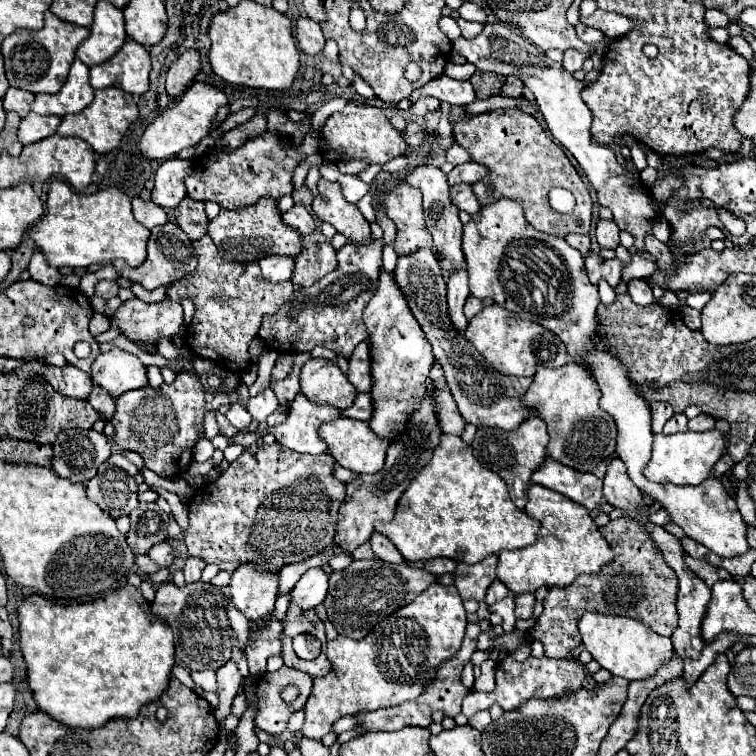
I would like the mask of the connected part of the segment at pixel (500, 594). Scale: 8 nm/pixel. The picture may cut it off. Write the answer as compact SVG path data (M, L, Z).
M494 580L492 584L490 584L490 588L488 588L488 594L486 594L486 604L494 604L494 602L498 602L498 600L502 600L502 598L506 598L510 594L510 590L500 582L500 580Z

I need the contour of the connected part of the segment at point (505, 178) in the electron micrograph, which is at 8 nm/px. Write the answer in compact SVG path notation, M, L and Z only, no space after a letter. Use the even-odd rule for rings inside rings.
M520 108L490 110L472 118L460 118L454 122L452 136L460 144L472 162L480 162L488 168L488 174L472 184L474 196L480 206L488 206L498 198L510 198L524 208L526 220L540 232L564 238L566 234L588 234L592 216L592 198L588 186L582 182L566 154L544 132L540 122ZM554 186L570 190L576 198L576 208L570 214L558 214L548 204L548 192Z

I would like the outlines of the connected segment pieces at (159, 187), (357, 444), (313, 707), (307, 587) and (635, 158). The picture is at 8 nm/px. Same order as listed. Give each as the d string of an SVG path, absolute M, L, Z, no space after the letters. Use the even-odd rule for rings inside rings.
M170 158L164 160L154 174L152 202L162 208L176 208L186 196L184 178L192 172L192 160Z
M338 416L332 422L322 424L322 428L318 430L318 436L322 436L322 440L328 446L328 454L346 470L352 470L356 474L374 474L378 470L382 470L384 466L384 456L388 450L388 442L378 438L366 422L362 420L350 420L344 416Z
M432 584L426 588L420 596L416 596L414 602L408 606L400 608L386 620L382 620L364 640L352 640L346 636L338 636L336 640L328 642L328 652L326 656L330 658L332 670L324 678L316 678L312 692L306 700L304 706L304 726L302 726L302 736L320 740L324 734L330 732L334 720L356 714L356 712L366 712L366 710L378 710L378 708L388 708L388 706L398 706L406 700L412 700L424 692L424 686L430 684L436 676L436 668L452 658L462 644L466 630L466 610L462 606L462 598L454 586L442 586L442 584Z
M310 568L292 588L290 604L298 606L300 610L316 608L326 598L326 590L328 590L328 574L320 568Z
M634 143L627 147L630 149L633 164L641 172L648 166L645 153L638 143Z

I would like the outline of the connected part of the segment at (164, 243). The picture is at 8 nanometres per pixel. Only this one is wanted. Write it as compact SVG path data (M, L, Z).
M166 222L162 226L154 226L150 230L150 238L148 238L148 258L144 260L144 264L140 264L138 268L128 268L128 264L124 264L124 260L116 260L114 262L116 272L122 278L128 278L130 282L138 282L148 290L154 290L158 286L168 286L172 282L182 280L184 276L192 274L196 268L196 256L194 256L194 246L190 242L190 238L182 232L182 228L176 222Z

